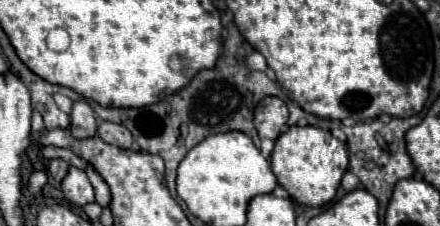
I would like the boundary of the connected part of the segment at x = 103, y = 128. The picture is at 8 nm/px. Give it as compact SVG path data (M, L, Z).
M100 123L98 127L98 137L110 145L122 147L122 149L130 149L130 145L134 143L132 133L128 133L128 129L124 125L116 125L116 123Z

